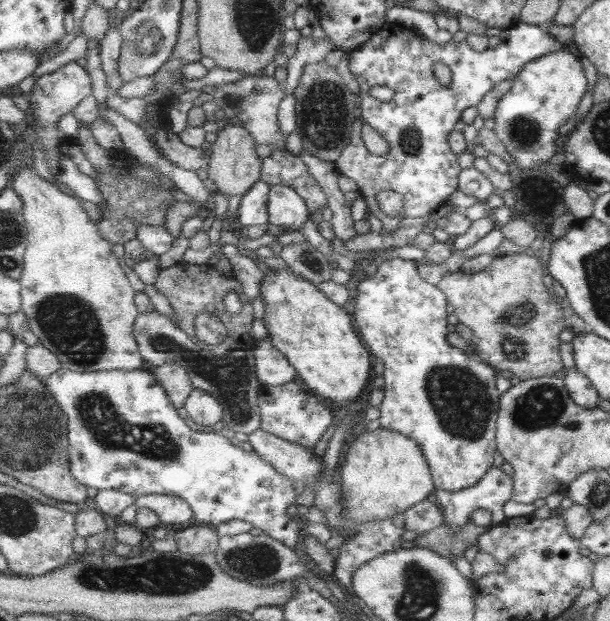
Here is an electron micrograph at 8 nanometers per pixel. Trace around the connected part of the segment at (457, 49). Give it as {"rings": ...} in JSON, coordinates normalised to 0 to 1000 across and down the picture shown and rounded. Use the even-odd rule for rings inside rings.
{"rings":[[[634,35],[625,45],[610,50],[595,71],[570,87],[570,110],[584,122],[592,145],[589,171],[593,179],[592,187],[580,196],[574,233],[569,235],[567,242],[562,242],[561,251],[556,251],[549,266],[559,282],[575,287],[587,298],[598,325],[603,327],[605,340],[626,356],[630,374],[648,374],[664,349],[682,353],[710,343],[730,325],[746,320],[752,311],[757,272],[749,261],[749,250],[739,242],[736,219],[746,209],[746,200],[756,193],[756,184],[762,174],[785,169],[793,161],[793,155],[805,148],[818,132],[841,129],[867,98],[877,98],[879,93],[911,81],[941,82],[938,76],[923,74],[910,66],[900,53],[887,48],[884,42],[857,35],[848,35],[830,47],[820,47],[816,60],[815,77],[789,84],[775,81],[766,64],[754,68],[738,64],[734,69],[721,72],[711,66],[700,66],[700,63],[690,64],[679,45],[666,45],[661,40]],[[713,100],[728,101],[739,113],[741,130],[736,137],[728,138],[713,126],[713,116],[710,116]],[[611,138],[634,138],[643,143],[646,147],[644,159],[636,164],[625,164],[621,158],[613,158],[605,151],[605,145]],[[597,198],[616,206],[638,229],[638,248],[618,251],[605,245],[593,221]],[[625,306],[644,306],[661,314],[664,327],[661,343],[638,348],[621,337],[615,316]]]}

